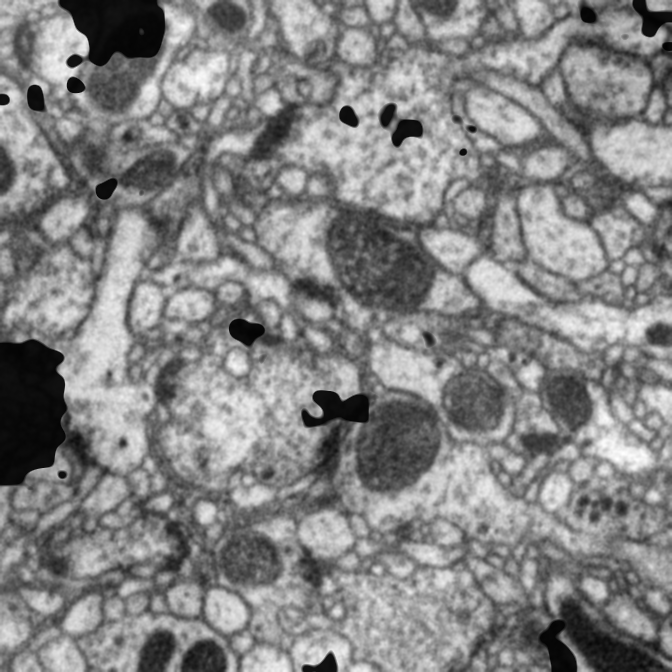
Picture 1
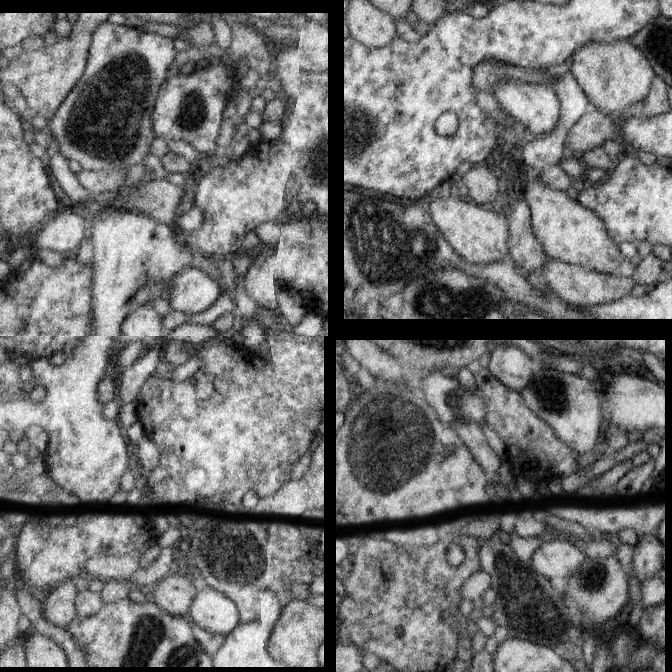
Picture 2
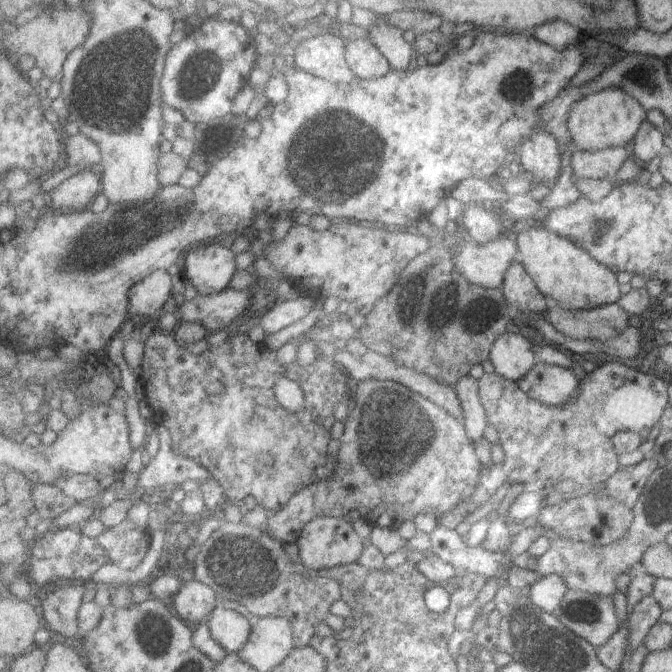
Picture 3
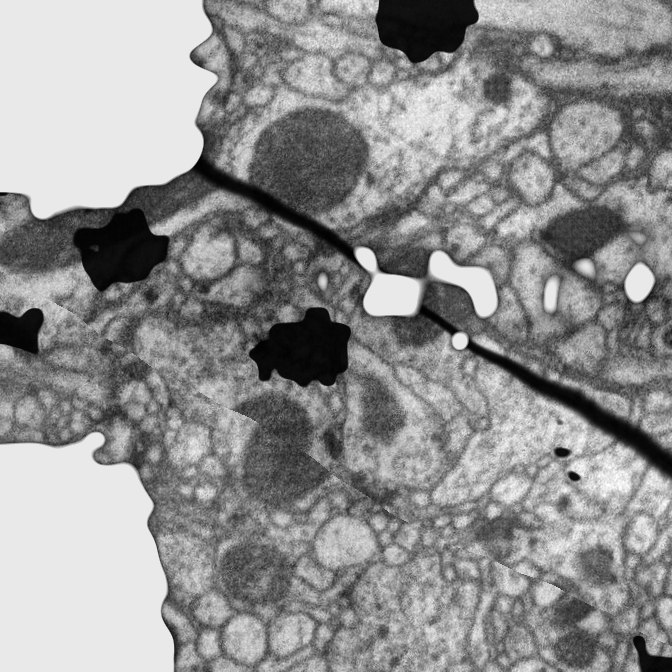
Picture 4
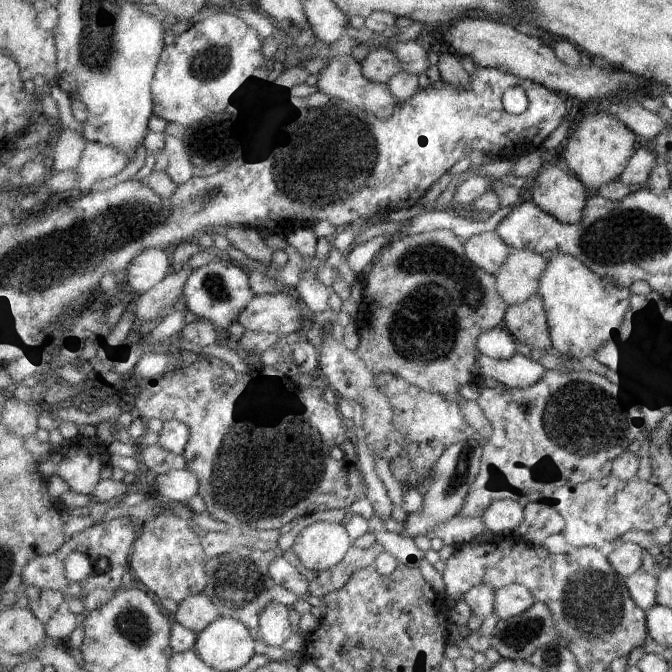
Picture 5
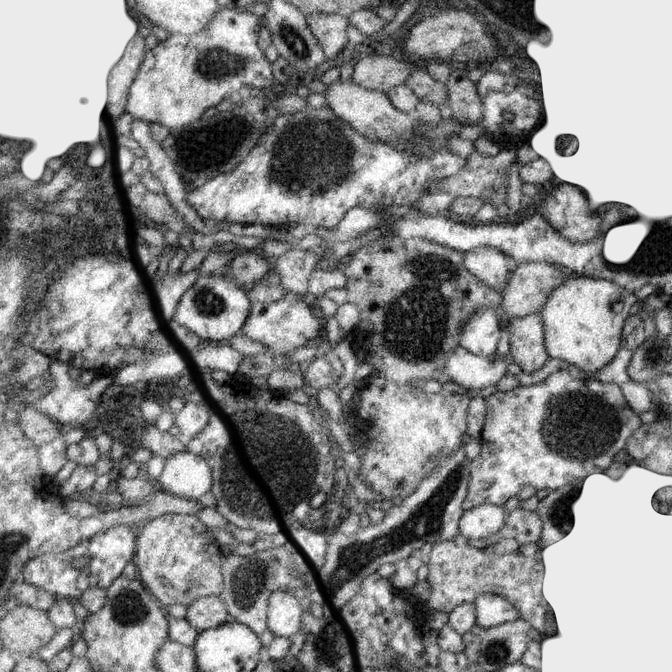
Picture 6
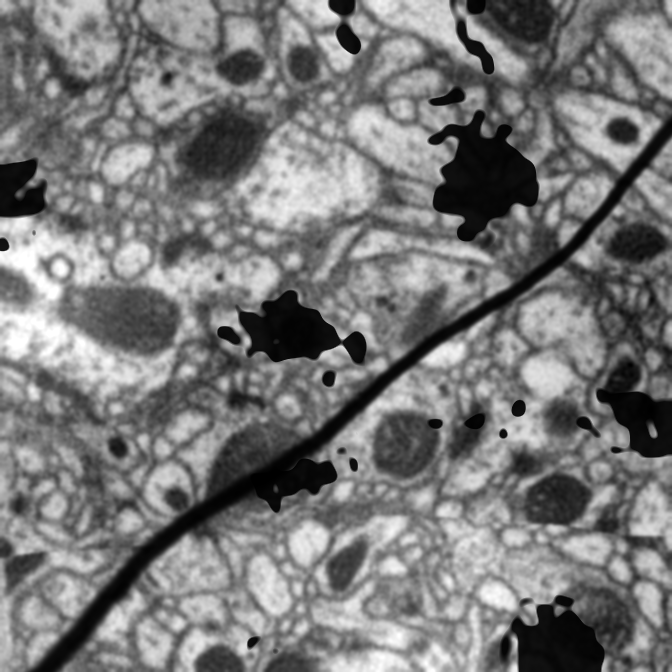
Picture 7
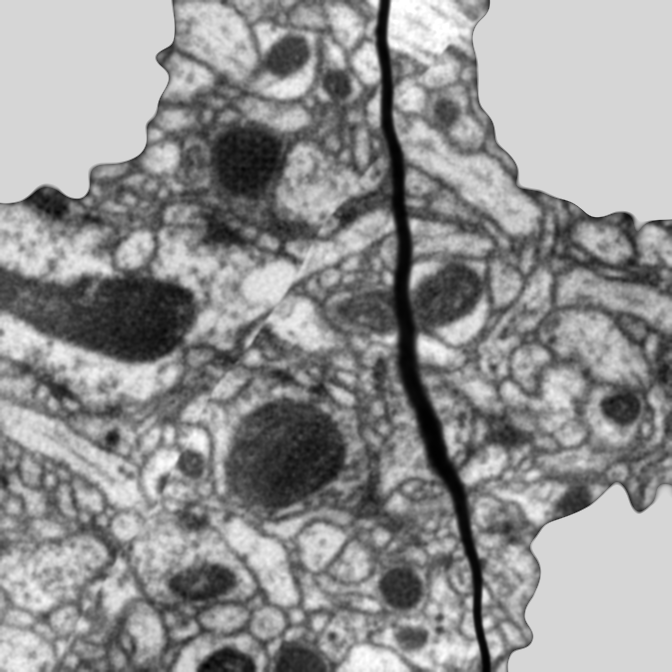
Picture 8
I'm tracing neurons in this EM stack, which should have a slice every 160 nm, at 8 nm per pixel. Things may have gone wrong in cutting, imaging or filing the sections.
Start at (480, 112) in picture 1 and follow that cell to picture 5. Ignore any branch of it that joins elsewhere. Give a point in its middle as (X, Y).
(559, 192)

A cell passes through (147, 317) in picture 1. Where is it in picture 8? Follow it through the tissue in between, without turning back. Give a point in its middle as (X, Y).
(134, 252)

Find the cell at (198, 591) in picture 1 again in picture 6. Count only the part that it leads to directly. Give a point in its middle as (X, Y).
(209, 613)

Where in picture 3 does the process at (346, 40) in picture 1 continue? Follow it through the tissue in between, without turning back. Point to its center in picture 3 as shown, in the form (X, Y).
(366, 61)

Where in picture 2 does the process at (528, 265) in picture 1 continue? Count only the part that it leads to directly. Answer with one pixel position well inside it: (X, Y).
(579, 287)

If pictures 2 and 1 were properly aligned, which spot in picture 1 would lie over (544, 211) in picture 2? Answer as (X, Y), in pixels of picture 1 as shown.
(535, 235)

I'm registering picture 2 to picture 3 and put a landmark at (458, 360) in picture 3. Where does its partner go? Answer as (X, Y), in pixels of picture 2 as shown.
(452, 364)

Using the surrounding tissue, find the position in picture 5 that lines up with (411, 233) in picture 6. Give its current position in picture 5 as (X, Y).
(419, 229)

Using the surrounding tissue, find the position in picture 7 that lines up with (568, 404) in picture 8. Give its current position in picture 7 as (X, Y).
(548, 406)

